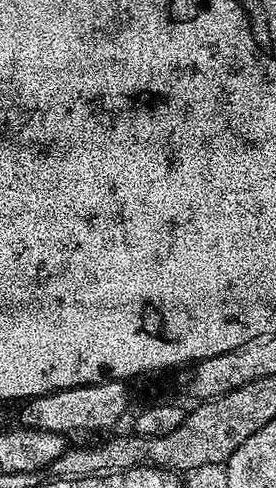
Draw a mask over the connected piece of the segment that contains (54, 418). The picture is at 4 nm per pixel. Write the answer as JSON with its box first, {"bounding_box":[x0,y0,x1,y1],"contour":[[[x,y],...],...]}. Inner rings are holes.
{"bounding_box":[19,381,131,435],"contour":[[[102,381],[92,385],[78,385],[72,389],[59,389],[44,397],[32,397],[22,402],[19,417],[28,429],[53,431],[64,435],[95,433],[98,429],[111,429],[119,416],[131,405],[131,393],[126,381]]]}

